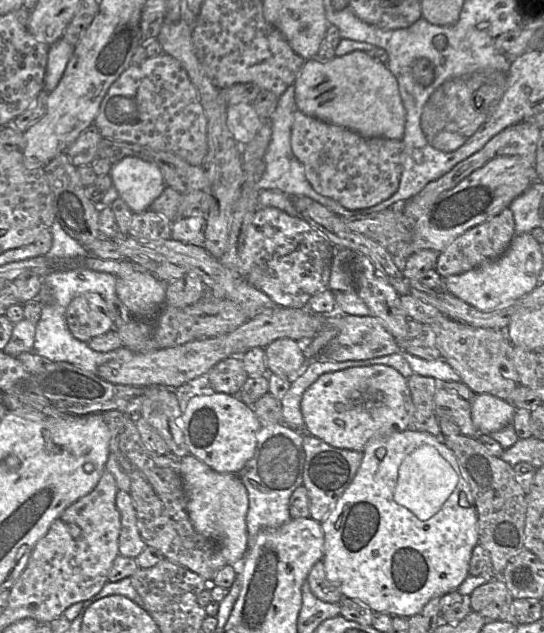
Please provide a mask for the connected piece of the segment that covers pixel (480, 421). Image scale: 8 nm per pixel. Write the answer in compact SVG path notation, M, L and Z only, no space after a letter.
M475 394L470 401L471 417L478 434L490 434L512 424L516 408L490 394Z

